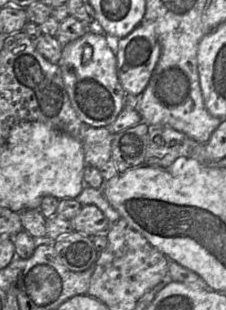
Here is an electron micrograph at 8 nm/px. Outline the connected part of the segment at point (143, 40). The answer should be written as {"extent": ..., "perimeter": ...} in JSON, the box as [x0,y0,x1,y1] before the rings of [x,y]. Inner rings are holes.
{"extent":[117,20,161,95],"perimeter":[[[145,20],[126,37],[119,39],[117,73],[126,94],[141,95],[161,55],[161,45],[151,24]]]}

